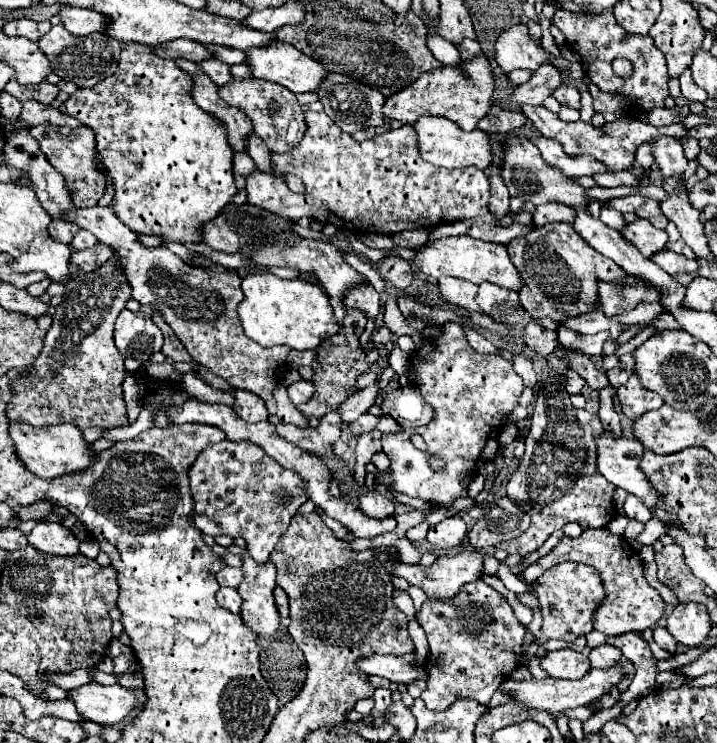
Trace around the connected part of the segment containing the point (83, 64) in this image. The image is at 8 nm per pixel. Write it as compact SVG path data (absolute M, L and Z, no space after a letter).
M62 24L52 26L52 30L38 40L38 46L48 56L48 60L52 60L52 68L56 74L66 82L76 82L80 88L94 86L96 82L102 82L102 78L112 76L118 68L122 52L122 44L112 36L72 36Z

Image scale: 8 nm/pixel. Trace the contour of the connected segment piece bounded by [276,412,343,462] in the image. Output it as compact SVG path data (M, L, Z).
M330 412L320 420L318 428L308 427L306 430L302 430L294 424L276 424L276 432L284 440L296 444L302 450L308 450L311 454L334 458L334 460L342 462L340 458L336 458L336 454L332 450L332 444L340 438L342 423L338 412Z

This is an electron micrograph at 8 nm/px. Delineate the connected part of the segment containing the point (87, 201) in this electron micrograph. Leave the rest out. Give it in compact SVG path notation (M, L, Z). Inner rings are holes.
M36 126L30 134L40 142L40 150L46 154L48 162L64 176L66 190L76 208L96 206L106 190L106 176L100 172L100 154L96 150L94 130L88 126L80 128L60 128L60 126Z

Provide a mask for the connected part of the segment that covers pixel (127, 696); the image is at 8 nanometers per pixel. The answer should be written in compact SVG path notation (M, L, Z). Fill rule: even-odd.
M90 682L86 686L70 690L70 698L74 700L84 720L94 720L104 726L122 722L136 710L138 704L138 692L120 684L100 686L96 682Z

